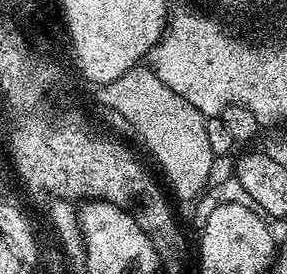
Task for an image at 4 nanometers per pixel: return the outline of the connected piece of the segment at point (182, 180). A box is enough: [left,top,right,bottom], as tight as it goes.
[98,66,215,201]

